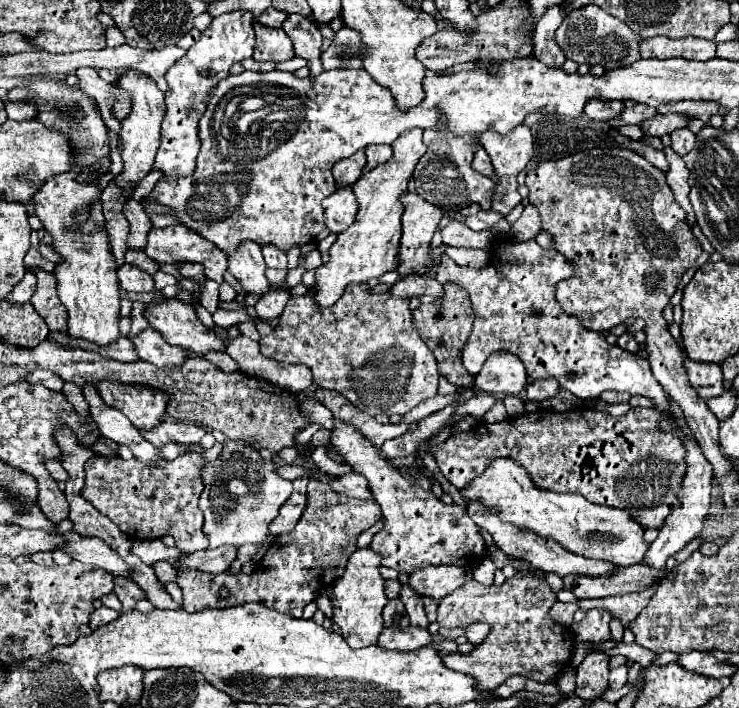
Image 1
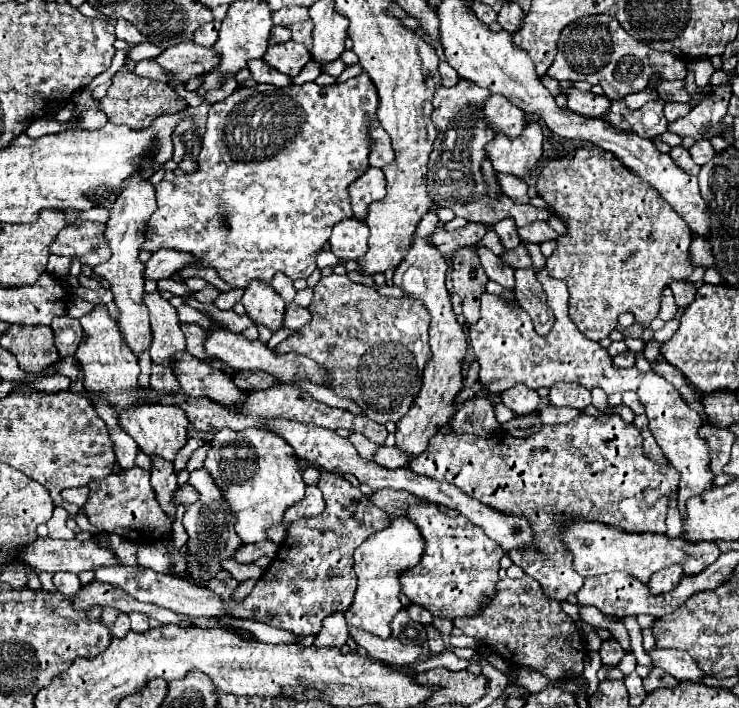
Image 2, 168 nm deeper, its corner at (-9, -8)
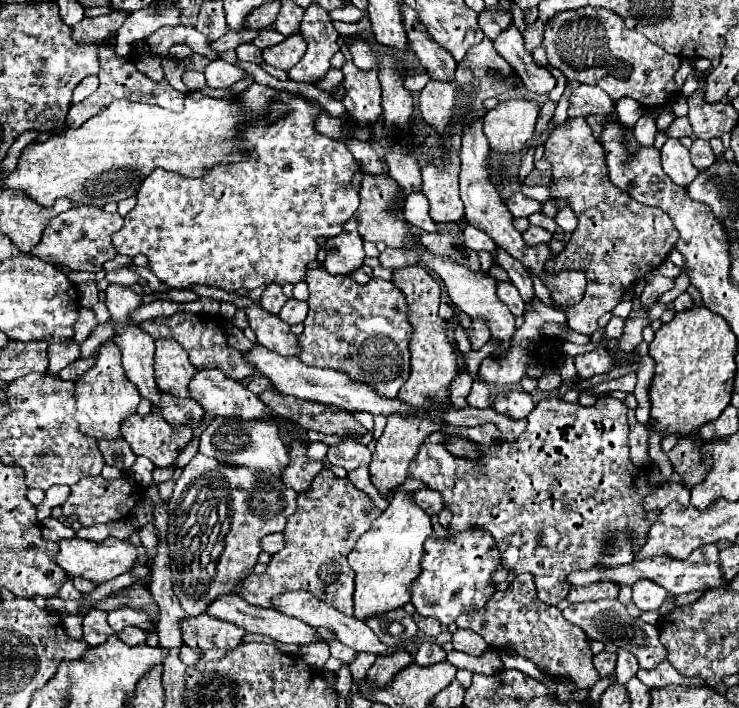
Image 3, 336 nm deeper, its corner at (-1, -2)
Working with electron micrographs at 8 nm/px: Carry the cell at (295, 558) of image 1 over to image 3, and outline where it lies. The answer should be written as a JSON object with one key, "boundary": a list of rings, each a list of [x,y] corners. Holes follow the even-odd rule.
{"boundary":[[[323,468],[315,476],[315,480],[311,482],[309,492],[301,492],[297,498],[297,512],[287,520],[287,526],[283,530],[287,546],[281,552],[273,554],[271,562],[267,564],[265,574],[261,574],[261,576],[251,574],[249,578],[245,578],[237,586],[235,592],[253,606],[269,608],[271,606],[269,600],[277,594],[283,594],[289,590],[307,590],[307,592],[315,594],[319,600],[333,604],[343,614],[353,616],[353,578],[355,578],[355,572],[347,564],[347,556],[353,550],[359,536],[371,528],[371,522],[379,514],[381,514],[381,510],[373,504],[373,500],[365,492],[357,490],[349,478],[337,478],[329,468]]]}

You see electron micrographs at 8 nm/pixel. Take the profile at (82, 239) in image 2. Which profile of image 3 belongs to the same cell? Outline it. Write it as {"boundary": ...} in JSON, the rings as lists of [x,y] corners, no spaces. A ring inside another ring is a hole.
{"boundary":[[[77,206],[61,216],[55,216],[41,236],[41,242],[33,248],[33,256],[43,258],[53,266],[69,266],[75,272],[99,272],[101,266],[115,258],[115,246],[111,242],[111,234],[123,226],[123,218],[115,212],[109,214],[103,208],[93,206]]]}

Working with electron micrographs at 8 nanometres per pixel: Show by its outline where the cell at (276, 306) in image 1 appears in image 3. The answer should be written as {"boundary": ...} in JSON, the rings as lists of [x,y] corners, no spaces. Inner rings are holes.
{"boundary":[[[295,298],[287,300],[287,304],[283,306],[283,310],[281,310],[281,314],[279,314],[279,318],[281,318],[283,322],[287,322],[289,326],[301,324],[301,322],[305,320],[305,316],[307,316],[307,304],[301,302],[301,300],[295,300]]]}

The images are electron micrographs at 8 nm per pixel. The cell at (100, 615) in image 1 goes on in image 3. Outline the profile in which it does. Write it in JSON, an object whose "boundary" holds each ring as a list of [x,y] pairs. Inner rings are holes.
{"boundary":[[[123,606],[123,608],[117,608],[117,610],[107,612],[107,622],[111,624],[111,628],[117,634],[123,628],[127,628],[127,626],[135,626],[135,628],[141,628],[145,632],[155,632],[155,624],[157,624],[157,620],[153,616],[149,616],[147,612],[133,610],[129,606]]]}

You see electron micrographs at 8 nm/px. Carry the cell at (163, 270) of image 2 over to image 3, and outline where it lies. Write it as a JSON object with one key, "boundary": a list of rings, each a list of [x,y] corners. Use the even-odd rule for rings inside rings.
{"boundary":[[[119,268],[119,270],[113,270],[113,272],[107,272],[105,274],[105,280],[109,284],[125,284],[125,286],[131,286],[135,284],[139,278],[139,274],[133,270],[133,268]]]}

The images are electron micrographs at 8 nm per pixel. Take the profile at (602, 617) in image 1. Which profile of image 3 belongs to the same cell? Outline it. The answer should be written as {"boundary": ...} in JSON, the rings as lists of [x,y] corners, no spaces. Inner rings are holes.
{"boundary":[[[601,652],[593,658],[593,664],[599,672],[599,678],[607,678],[615,672],[615,662],[617,662],[617,654],[613,652]]]}

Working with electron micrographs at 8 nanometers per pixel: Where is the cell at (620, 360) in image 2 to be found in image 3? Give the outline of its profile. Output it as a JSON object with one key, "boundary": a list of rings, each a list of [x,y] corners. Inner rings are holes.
{"boundary":[[[595,348],[593,352],[575,356],[575,368],[577,368],[577,378],[587,380],[597,374],[605,374],[613,368],[613,360],[605,348]]]}

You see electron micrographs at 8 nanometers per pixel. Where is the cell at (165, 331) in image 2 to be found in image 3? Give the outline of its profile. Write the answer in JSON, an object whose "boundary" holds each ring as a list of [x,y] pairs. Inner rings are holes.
{"boundary":[[[171,338],[157,340],[155,346],[155,378],[159,390],[179,398],[191,398],[189,380],[197,368],[189,362],[187,352]]]}

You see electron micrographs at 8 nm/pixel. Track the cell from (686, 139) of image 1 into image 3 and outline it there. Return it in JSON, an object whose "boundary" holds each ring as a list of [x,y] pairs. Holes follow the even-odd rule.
{"boundary":[[[695,140],[693,142],[693,146],[691,146],[691,162],[699,172],[703,172],[705,168],[713,166],[715,160],[717,158],[715,158],[715,154],[713,154],[713,150],[711,150],[707,140]]]}

